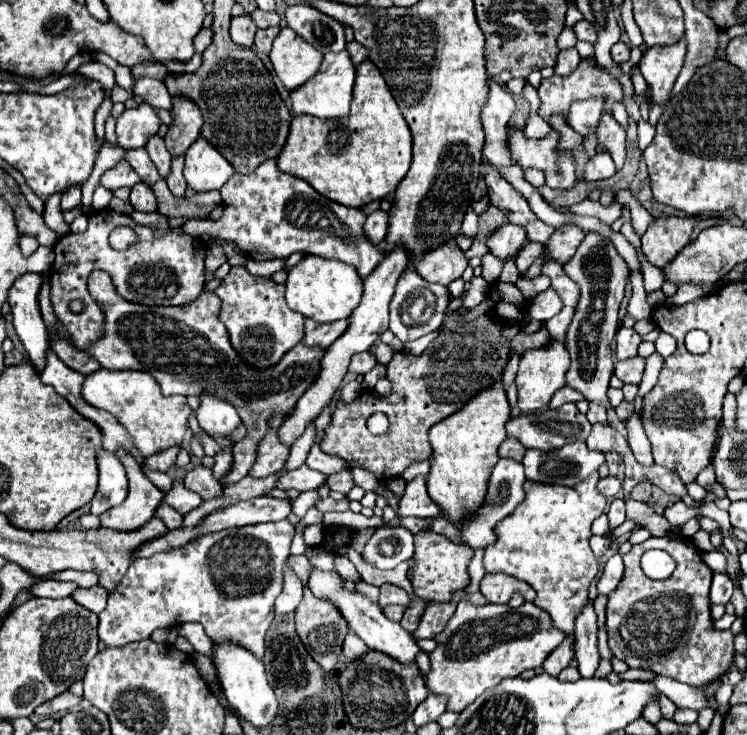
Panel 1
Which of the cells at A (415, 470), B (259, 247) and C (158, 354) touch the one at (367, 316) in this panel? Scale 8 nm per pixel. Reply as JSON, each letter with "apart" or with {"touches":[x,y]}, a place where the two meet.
{"A":"apart","B":{"touches":[375,267]},"C":{"touches":[308,384]}}

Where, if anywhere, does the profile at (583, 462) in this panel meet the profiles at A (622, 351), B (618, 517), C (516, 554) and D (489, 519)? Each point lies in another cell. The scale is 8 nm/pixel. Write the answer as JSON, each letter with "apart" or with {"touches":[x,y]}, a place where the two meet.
{"A":"apart","B":"apart","C":{"touches":[560,485]},"D":{"touches":[523,470]}}

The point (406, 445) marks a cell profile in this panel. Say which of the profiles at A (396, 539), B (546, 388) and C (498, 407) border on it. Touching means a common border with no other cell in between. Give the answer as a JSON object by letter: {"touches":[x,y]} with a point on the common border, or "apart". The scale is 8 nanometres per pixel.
{"A":"apart","B":{"touches":[536,348]},"C":{"touches":[454,413]}}

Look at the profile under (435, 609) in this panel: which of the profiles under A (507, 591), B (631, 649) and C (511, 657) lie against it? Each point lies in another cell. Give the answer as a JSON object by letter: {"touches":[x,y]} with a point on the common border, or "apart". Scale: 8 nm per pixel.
{"A":{"touches":[484,596]},"B":"apart","C":{"touches":[455,611]}}

